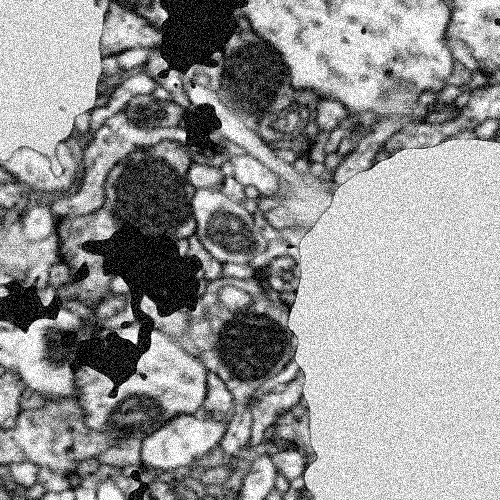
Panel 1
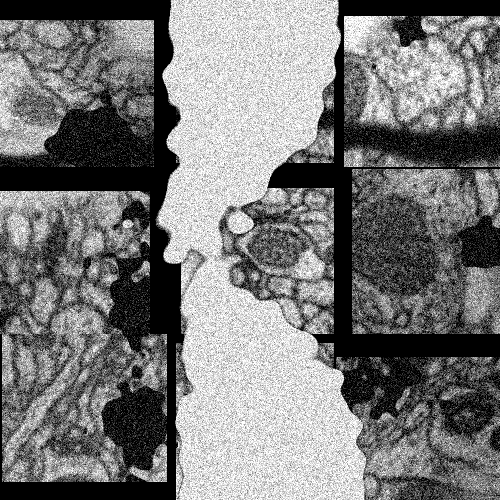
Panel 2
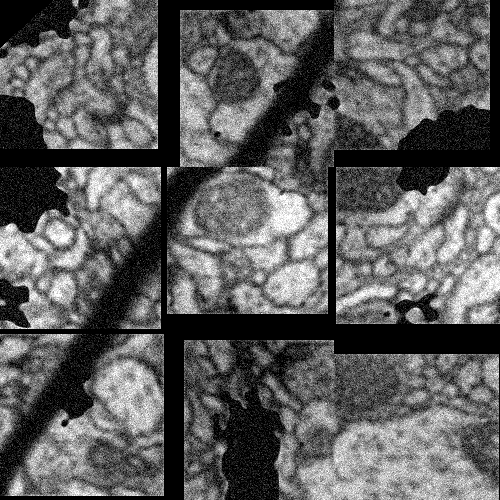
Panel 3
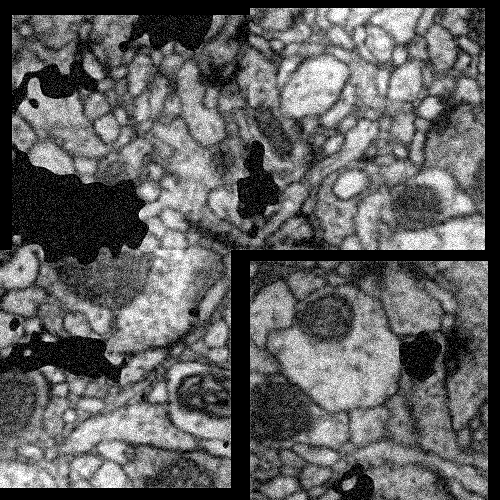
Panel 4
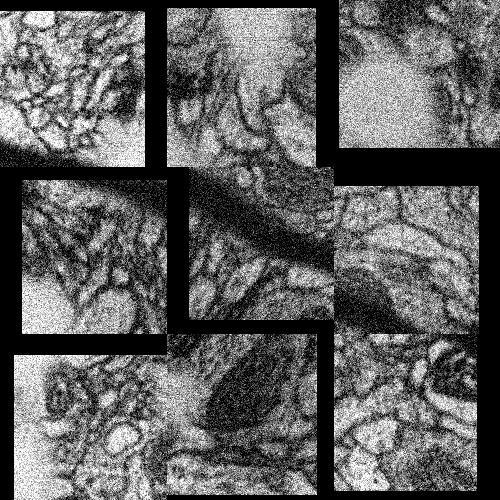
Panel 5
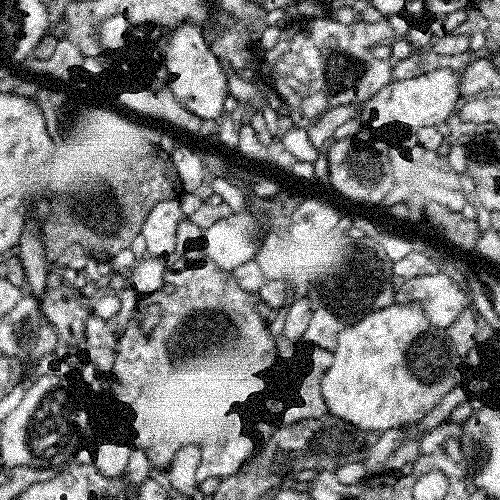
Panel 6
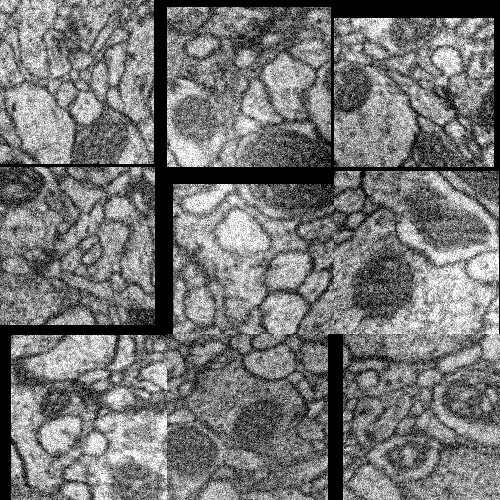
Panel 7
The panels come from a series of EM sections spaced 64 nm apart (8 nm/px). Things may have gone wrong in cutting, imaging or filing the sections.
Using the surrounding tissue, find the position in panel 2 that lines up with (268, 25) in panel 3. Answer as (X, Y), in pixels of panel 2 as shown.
(407, 89)

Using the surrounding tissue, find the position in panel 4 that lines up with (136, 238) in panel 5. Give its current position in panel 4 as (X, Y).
(342, 27)

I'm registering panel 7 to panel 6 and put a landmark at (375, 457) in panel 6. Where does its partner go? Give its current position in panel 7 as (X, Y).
(436, 110)

